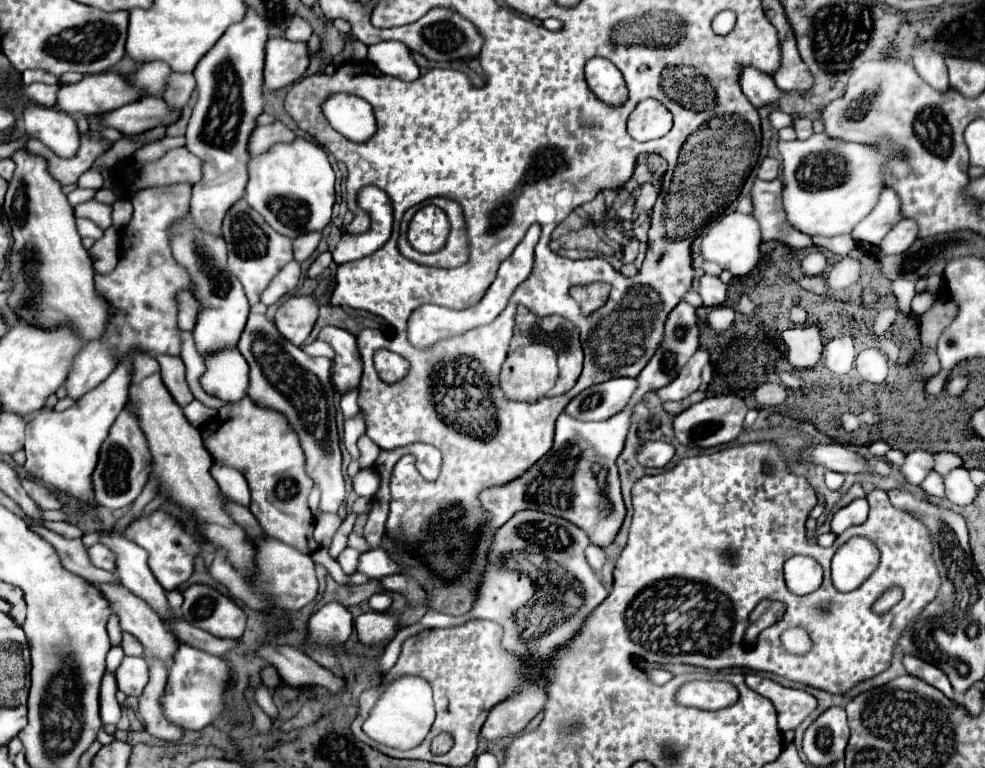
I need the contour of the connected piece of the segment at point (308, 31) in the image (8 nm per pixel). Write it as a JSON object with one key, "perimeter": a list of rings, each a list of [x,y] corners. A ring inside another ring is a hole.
{"perimeter":[[[294,14],[294,18],[290,18],[290,26],[286,26],[286,36],[288,40],[308,40],[312,36],[312,26],[310,22],[306,22],[300,14]]]}

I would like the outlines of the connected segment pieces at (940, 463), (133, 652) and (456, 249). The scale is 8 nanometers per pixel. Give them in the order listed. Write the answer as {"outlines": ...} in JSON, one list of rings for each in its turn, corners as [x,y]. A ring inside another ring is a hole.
{"outlines":[[[[942,452],[942,454],[936,454],[936,472],[946,476],[950,470],[954,468],[960,468],[962,466],[962,460],[956,454],[950,454],[950,452]]],[[[124,632],[122,636],[124,636],[122,648],[124,648],[124,654],[126,654],[126,656],[142,656],[142,654],[144,654],[142,644],[138,642],[138,638],[134,638],[134,636],[128,634],[128,632]]],[[[442,196],[428,198],[428,200],[424,200],[424,202],[420,202],[420,204],[418,204],[418,206],[412,206],[410,210],[406,210],[406,214],[404,214],[404,218],[402,218],[402,224],[400,224],[400,238],[398,238],[398,250],[400,250],[406,258],[410,258],[410,260],[414,260],[414,262],[418,262],[418,264],[424,264],[424,266],[444,266],[444,268],[454,268],[454,266],[462,266],[462,264],[466,264],[466,262],[468,262],[468,232],[466,232],[466,222],[464,222],[462,206],[460,206],[456,200],[442,198]],[[420,204],[424,204],[424,206],[426,206],[426,204],[440,206],[440,208],[448,214],[448,218],[450,218],[450,226],[452,226],[452,230],[450,230],[450,236],[448,236],[446,246],[444,246],[440,252],[434,252],[434,254],[422,254],[422,252],[416,252],[416,250],[408,244],[408,240],[406,240],[406,228],[408,228],[408,224],[410,224],[412,216],[418,212]]]]}

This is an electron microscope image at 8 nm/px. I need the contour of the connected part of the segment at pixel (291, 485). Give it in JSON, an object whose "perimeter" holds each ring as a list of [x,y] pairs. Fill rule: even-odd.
{"perimeter":[[[244,396],[240,402],[220,410],[216,420],[202,430],[202,440],[214,462],[232,466],[244,474],[252,496],[248,508],[266,536],[278,538],[304,554],[312,554],[318,548],[312,538],[314,516],[308,508],[312,478],[306,474],[304,450],[298,442],[298,434],[294,434],[294,428],[278,414],[278,410],[254,406],[250,396]]]}

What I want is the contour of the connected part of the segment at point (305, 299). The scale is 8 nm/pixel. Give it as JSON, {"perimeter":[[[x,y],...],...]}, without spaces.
{"perimeter":[[[290,296],[274,316],[274,326],[294,346],[302,346],[318,318],[318,304],[312,296]]]}

